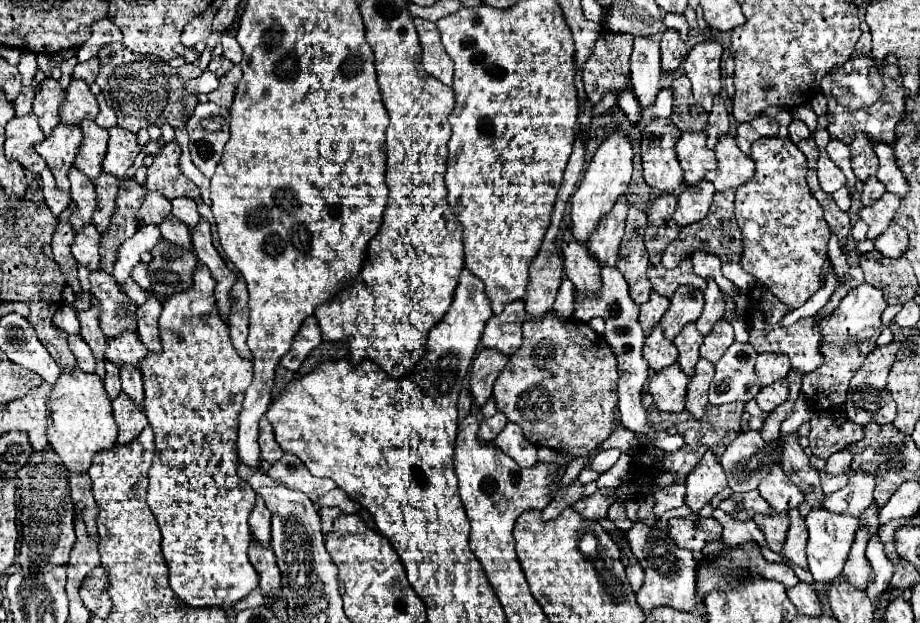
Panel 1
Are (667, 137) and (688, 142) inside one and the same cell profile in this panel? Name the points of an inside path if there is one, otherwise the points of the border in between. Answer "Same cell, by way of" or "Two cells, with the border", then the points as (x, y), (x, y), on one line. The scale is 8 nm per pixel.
Two cells, with the border (682, 132), (675, 145), (675, 151), (677, 159), (679, 159), (679, 165), (684, 173), (685, 185)

